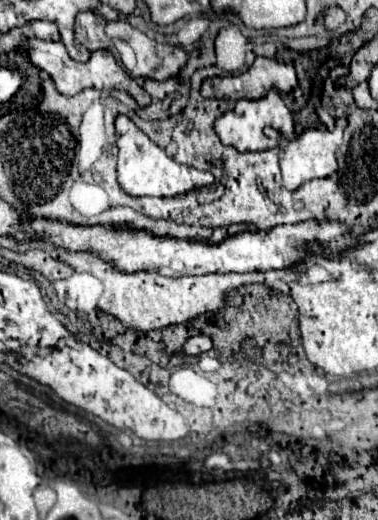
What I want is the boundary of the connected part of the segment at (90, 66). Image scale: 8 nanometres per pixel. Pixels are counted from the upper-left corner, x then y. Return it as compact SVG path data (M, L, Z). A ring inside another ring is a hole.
M31 38L27 40L27 52L29 52L29 60L33 66L37 68L43 68L45 72L49 72L49 76L53 78L55 86L59 88L59 92L63 92L65 96L73 96L75 92L81 92L83 88L97 88L97 90L123 90L127 94L131 94L135 98L135 102L139 106L147 106L149 104L149 96L147 92L135 82L135 78L123 68L117 64L115 56L109 52L109 50L95 50L89 58L89 62L81 64L81 62L75 62L67 56L67 50L61 42L45 42L45 40L37 40L37 38Z

